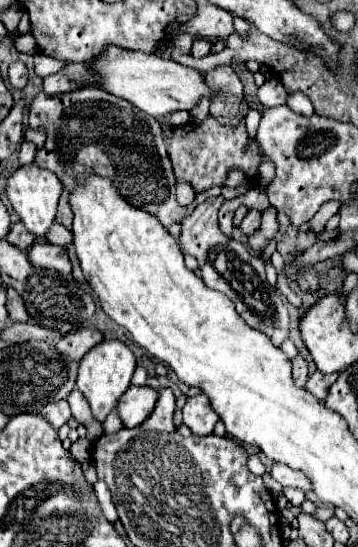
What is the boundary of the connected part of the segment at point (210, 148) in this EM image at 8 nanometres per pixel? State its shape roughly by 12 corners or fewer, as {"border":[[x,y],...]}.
{"border":[[243,117],[173,127],[175,179],[195,193],[223,187],[231,169],[255,179],[263,161]]}

